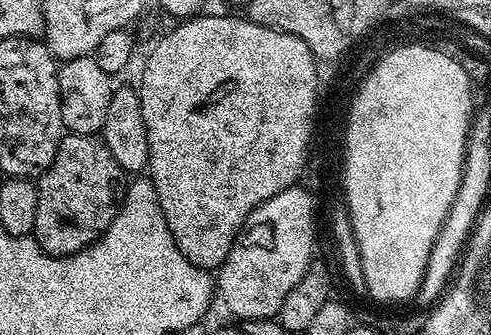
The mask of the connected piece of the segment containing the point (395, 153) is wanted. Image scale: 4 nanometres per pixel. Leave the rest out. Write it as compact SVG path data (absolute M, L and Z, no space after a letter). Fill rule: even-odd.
M398 49L390 53L374 70L374 75L366 79L363 93L355 102L351 117L351 132L348 134L348 214L354 227L354 235L358 239L358 251L362 255L362 271L364 287L369 298L406 297L416 287L416 282L424 276L430 259L431 240L440 233L444 220L448 218L450 207L458 195L460 176L464 173L464 148L468 146L468 127L474 116L472 105L473 84L457 69L447 57L439 53L428 52L426 49Z

